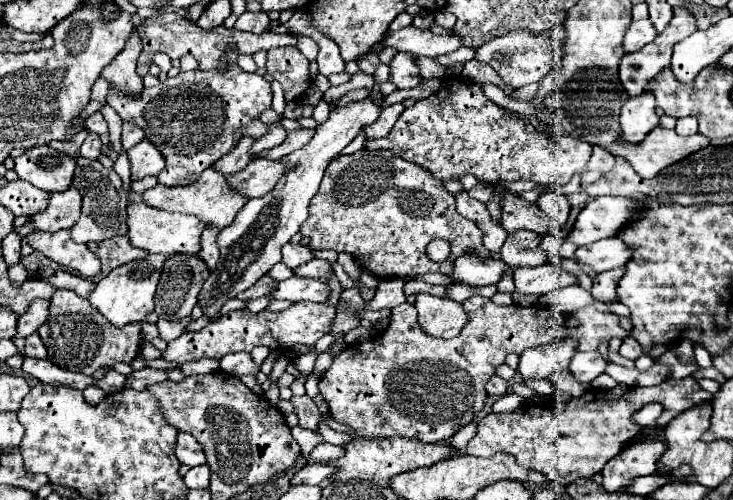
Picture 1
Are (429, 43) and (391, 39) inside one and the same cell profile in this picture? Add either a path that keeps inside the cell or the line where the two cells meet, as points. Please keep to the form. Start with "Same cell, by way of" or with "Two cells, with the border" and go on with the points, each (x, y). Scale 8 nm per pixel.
Same cell, by way of (410, 43)

